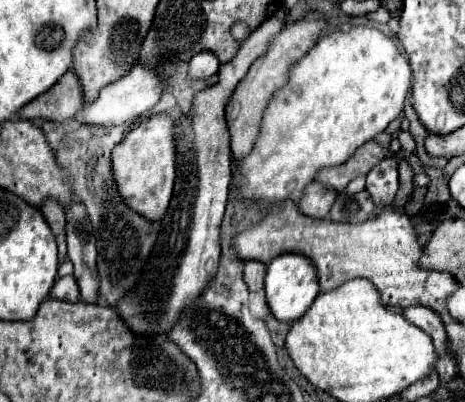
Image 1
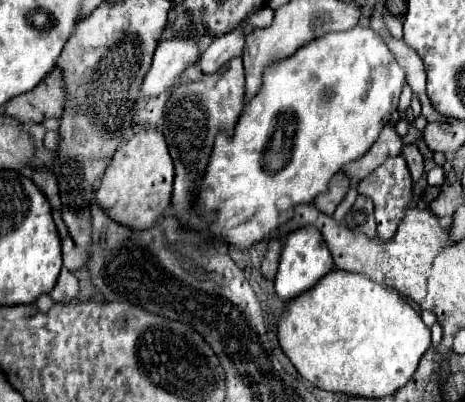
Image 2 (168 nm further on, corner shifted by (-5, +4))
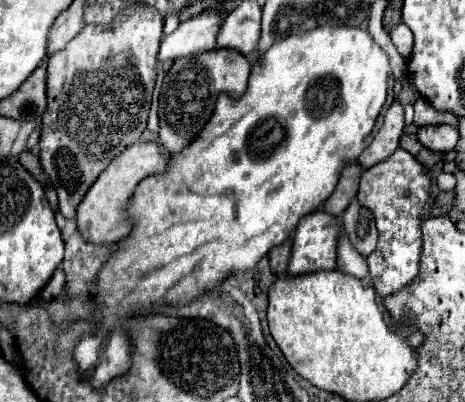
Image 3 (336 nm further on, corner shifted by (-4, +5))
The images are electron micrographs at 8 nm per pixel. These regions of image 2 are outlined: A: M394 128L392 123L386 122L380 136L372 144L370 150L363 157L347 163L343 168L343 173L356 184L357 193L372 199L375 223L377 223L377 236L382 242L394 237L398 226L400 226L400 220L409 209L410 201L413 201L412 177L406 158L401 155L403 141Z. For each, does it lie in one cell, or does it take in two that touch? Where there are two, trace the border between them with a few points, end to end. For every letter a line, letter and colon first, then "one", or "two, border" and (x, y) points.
A: two, border (400, 154), (390, 156), (355, 183)

